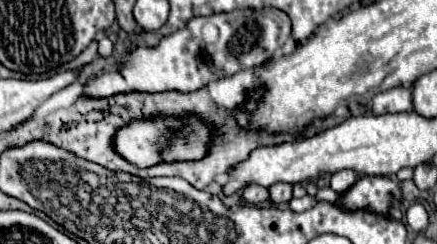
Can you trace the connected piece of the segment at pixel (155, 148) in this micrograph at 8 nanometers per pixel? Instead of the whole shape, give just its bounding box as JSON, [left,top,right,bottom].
[114,112,214,168]

